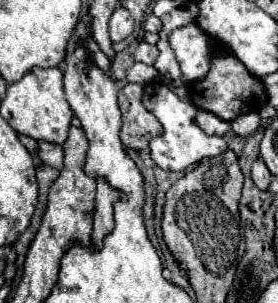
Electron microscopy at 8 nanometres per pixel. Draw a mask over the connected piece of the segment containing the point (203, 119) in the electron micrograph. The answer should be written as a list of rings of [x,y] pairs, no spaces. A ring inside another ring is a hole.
[[[198,110],[198,116],[196,116],[196,122],[202,130],[206,130],[206,134],[216,134],[216,136],[222,136],[224,132],[230,130],[230,124],[228,122],[222,122],[218,116],[210,114],[210,112],[204,112],[204,110]]]

